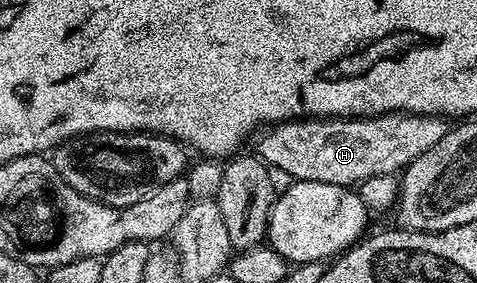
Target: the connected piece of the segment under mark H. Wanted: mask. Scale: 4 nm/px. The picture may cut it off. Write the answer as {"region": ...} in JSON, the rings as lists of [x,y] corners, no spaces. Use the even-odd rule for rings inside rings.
{"region":[[[403,112],[375,114],[373,118],[298,118],[269,125],[259,135],[261,138],[257,140],[254,150],[260,161],[269,167],[290,172],[292,179],[297,182],[321,182],[352,188],[370,180],[370,176],[395,175],[414,160],[418,160],[422,152],[430,152],[430,148],[434,148],[434,144],[438,144],[438,140],[448,134],[450,126],[444,122],[447,121],[443,117],[434,114]]]}

